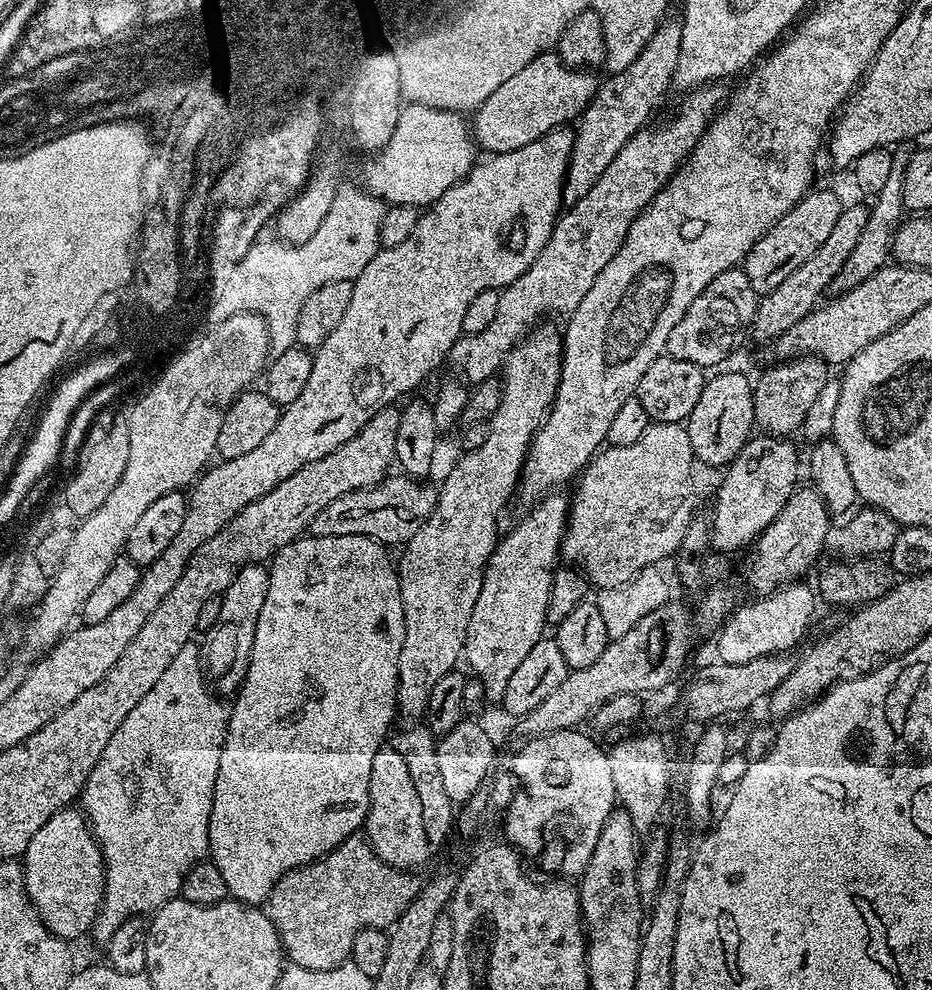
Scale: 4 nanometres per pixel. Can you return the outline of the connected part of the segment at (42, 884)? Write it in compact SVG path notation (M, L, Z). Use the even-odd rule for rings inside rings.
M69 806L46 818L38 834L30 838L30 846L26 846L22 867L26 894L48 931L63 940L75 942L87 928L89 931L95 925L100 903L104 900L104 859L100 853L100 842L92 835L92 829L79 807Z

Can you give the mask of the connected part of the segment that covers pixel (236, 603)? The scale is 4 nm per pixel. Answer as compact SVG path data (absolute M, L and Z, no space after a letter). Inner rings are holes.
M248 564L220 597L218 622L214 622L214 626L207 629L205 636L208 637L204 644L202 643L202 664L211 687L221 697L228 698L239 692L240 683L248 672L254 634L258 630L258 614L262 614L262 602L266 602L267 585L267 567L264 564Z

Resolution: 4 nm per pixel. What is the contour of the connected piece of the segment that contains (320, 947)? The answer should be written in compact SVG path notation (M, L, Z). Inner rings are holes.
M359 835L342 841L321 860L294 868L286 873L270 890L266 911L280 935L280 943L287 959L306 970L328 971L347 961L352 955L354 938L363 928L391 929L412 900L419 894L422 880L408 870L391 868Z

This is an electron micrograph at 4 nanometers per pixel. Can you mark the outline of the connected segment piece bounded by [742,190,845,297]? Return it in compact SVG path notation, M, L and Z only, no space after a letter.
M809 190L804 197L799 200L778 222L774 222L771 230L746 254L743 262L743 270L746 278L750 278L750 286L754 286L757 297L765 296L776 286L786 282L822 242L826 242L826 237L830 235L830 230L834 230L834 225L838 223L838 218L844 213L845 205L840 204L840 196L836 192L816 192Z

